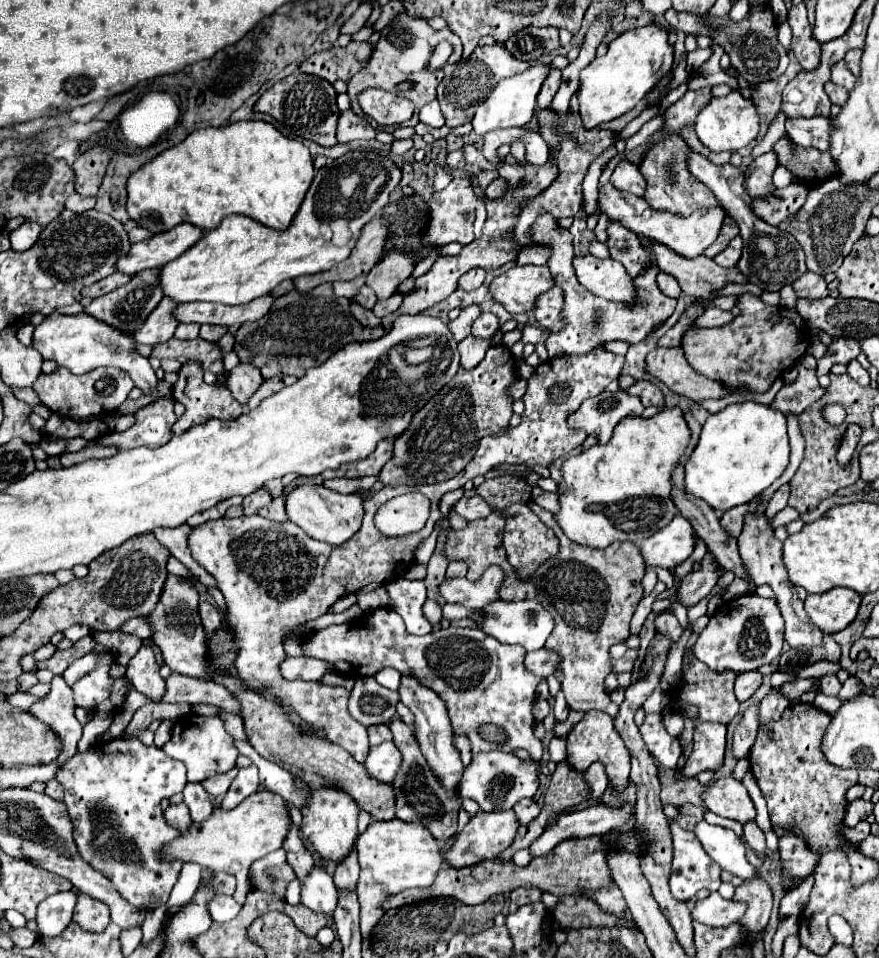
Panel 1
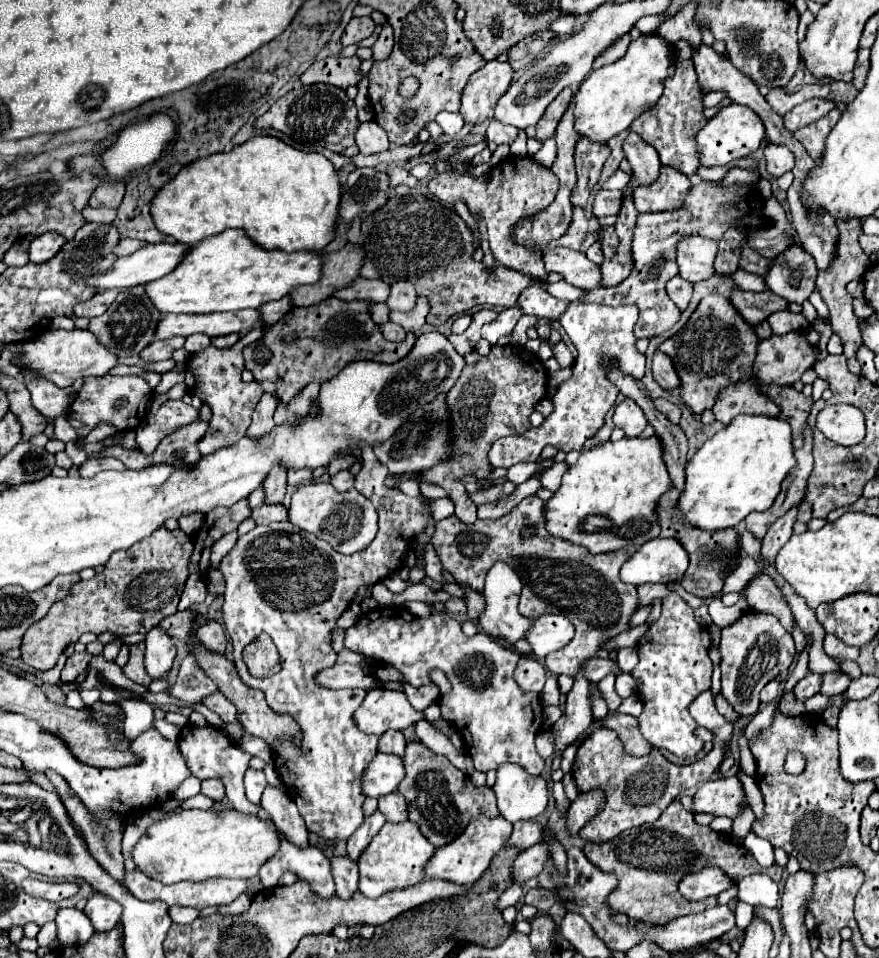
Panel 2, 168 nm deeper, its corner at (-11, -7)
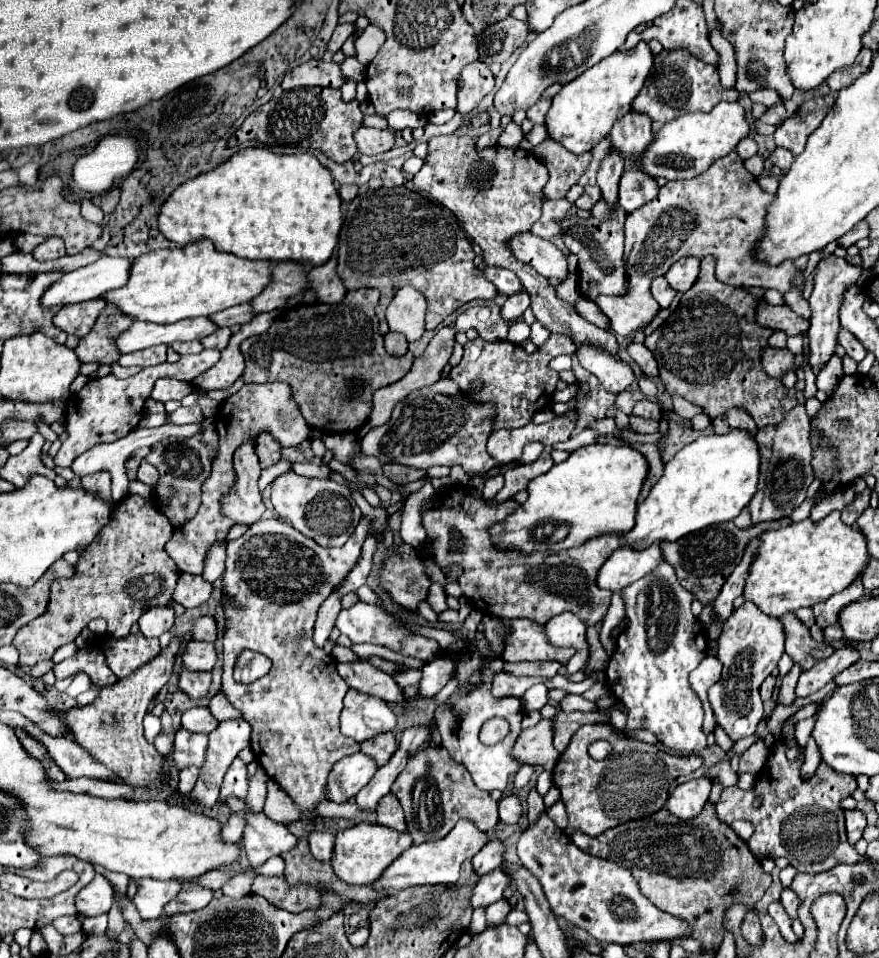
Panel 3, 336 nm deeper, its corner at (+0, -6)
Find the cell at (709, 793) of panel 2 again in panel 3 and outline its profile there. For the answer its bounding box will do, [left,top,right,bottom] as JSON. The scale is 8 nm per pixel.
[665,777,711,819]

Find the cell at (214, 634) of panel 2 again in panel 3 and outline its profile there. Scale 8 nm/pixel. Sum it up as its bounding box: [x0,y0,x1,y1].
[181,641,215,671]

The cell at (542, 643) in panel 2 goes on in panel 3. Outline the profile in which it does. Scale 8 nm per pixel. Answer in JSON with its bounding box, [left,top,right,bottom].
[545,613,588,678]

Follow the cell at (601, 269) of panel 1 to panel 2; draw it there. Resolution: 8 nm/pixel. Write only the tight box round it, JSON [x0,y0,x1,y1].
[544,246,600,290]

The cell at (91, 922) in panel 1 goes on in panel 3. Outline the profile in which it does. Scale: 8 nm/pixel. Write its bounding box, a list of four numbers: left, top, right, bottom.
[75,875,113,917]

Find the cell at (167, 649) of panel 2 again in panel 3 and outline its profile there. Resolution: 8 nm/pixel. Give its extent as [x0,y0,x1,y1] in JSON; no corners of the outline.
[139,607,173,639]

